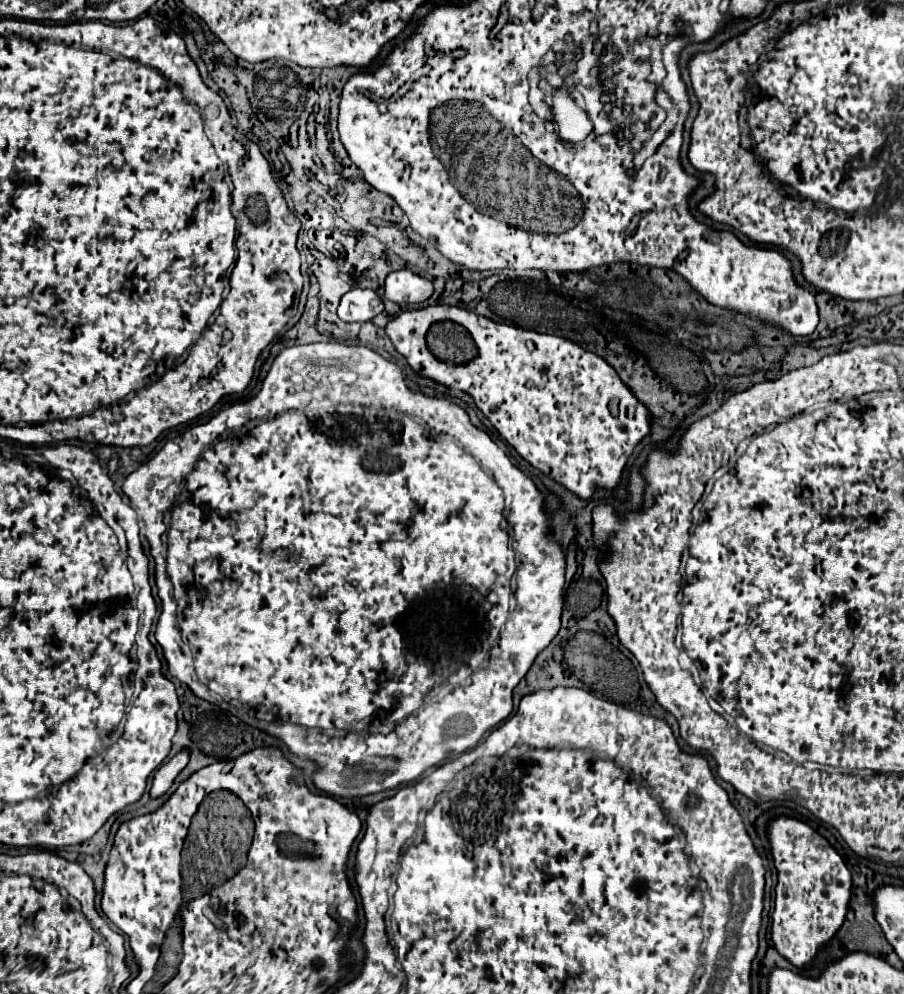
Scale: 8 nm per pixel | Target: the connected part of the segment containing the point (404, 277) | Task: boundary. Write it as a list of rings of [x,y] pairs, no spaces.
[[[403,268],[391,272],[385,280],[385,296],[397,304],[419,304],[433,294],[431,280]]]

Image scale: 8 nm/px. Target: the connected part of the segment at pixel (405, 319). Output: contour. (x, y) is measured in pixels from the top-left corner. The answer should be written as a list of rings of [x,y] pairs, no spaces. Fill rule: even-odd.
[[[445,304],[405,310],[385,326],[385,332],[391,338],[395,350],[407,358],[413,370],[449,388],[457,388],[471,394],[477,408],[493,422],[499,434],[521,454],[521,458],[525,458],[531,466],[535,466],[537,470],[553,478],[555,482],[563,484],[565,488],[569,488],[582,499],[589,499],[597,486],[609,488],[609,490],[611,486],[617,486],[629,454],[633,452],[637,442],[649,434],[649,426],[651,426],[649,410],[637,402],[637,398],[621,382],[617,372],[603,358],[595,356],[593,352],[585,352],[583,348],[579,348],[577,344],[565,338],[531,332],[531,330],[509,326],[509,324],[497,324],[465,308],[445,306]],[[437,320],[451,320],[469,330],[477,346],[477,356],[469,364],[461,364],[461,366],[441,364],[441,360],[437,360],[429,351],[426,345],[426,334],[429,326]],[[613,398],[621,402],[619,416],[611,416],[609,412],[609,402]],[[629,408],[635,410],[633,418],[629,418],[627,414]]]

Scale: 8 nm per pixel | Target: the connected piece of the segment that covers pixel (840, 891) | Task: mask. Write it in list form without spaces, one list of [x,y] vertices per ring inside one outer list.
[[[777,818],[769,826],[769,842],[779,872],[773,910],[773,942],[781,956],[797,968],[811,968],[817,952],[829,946],[849,910],[851,872],[833,846],[795,818]]]

